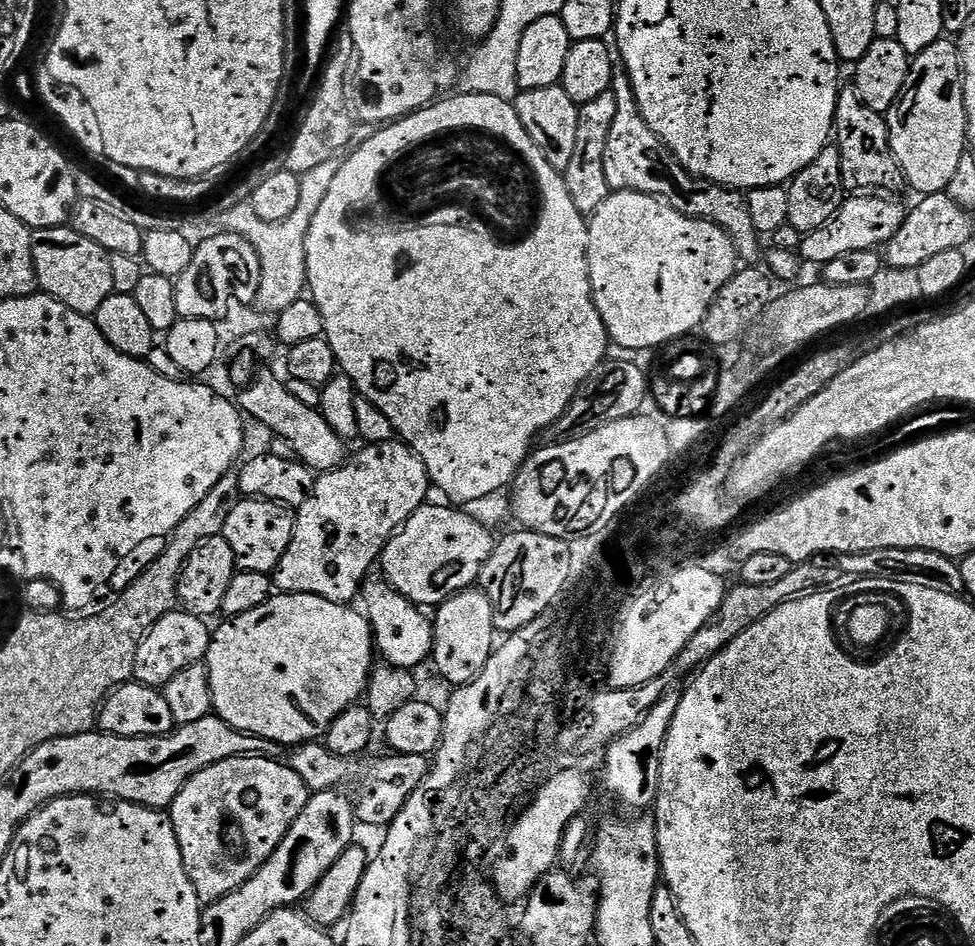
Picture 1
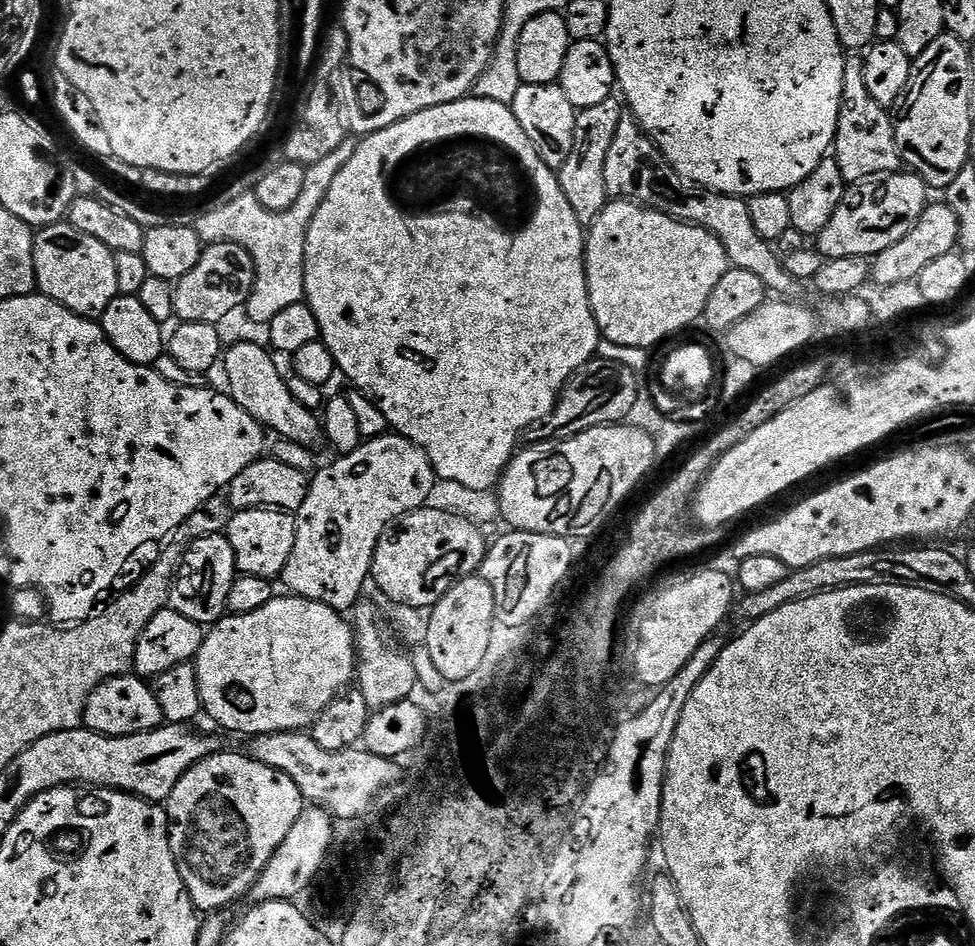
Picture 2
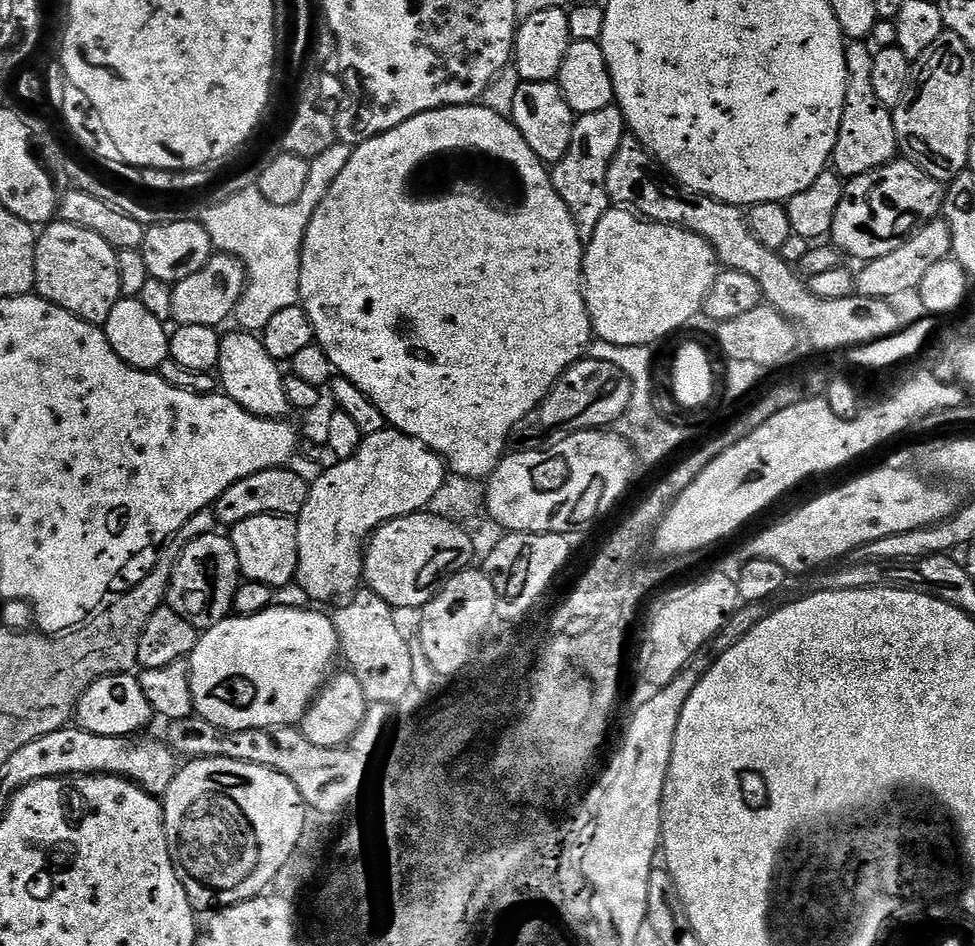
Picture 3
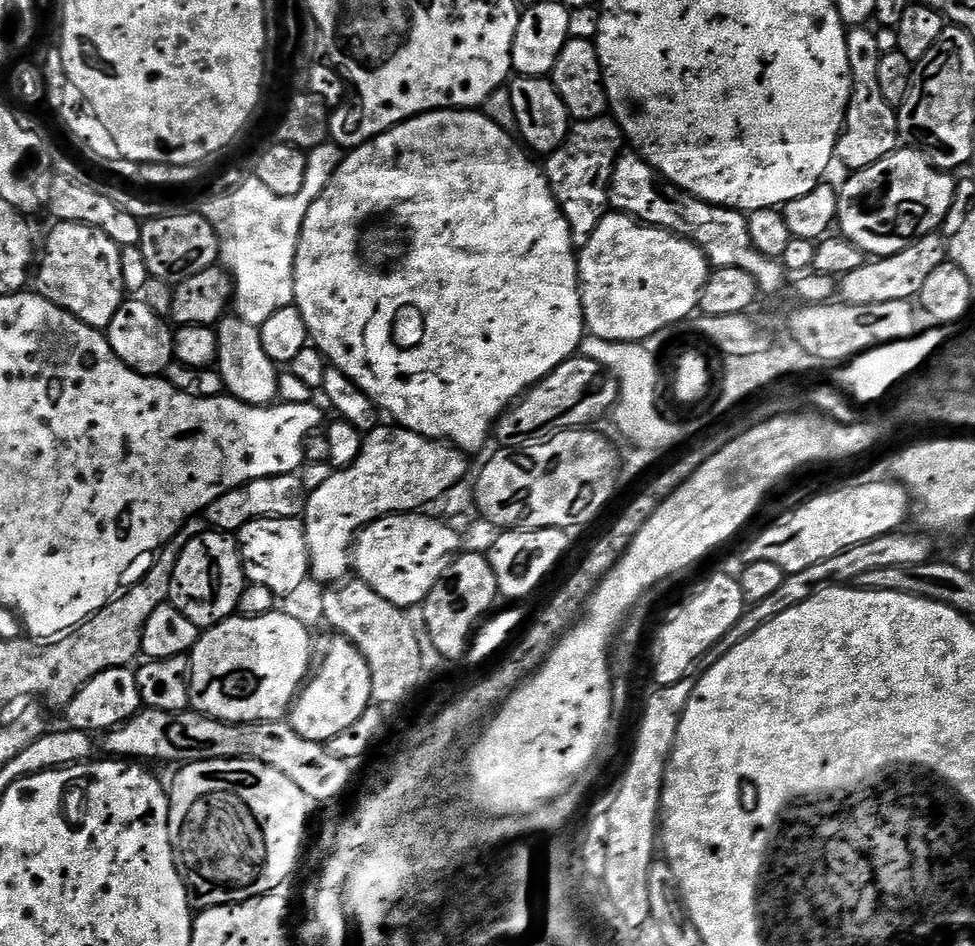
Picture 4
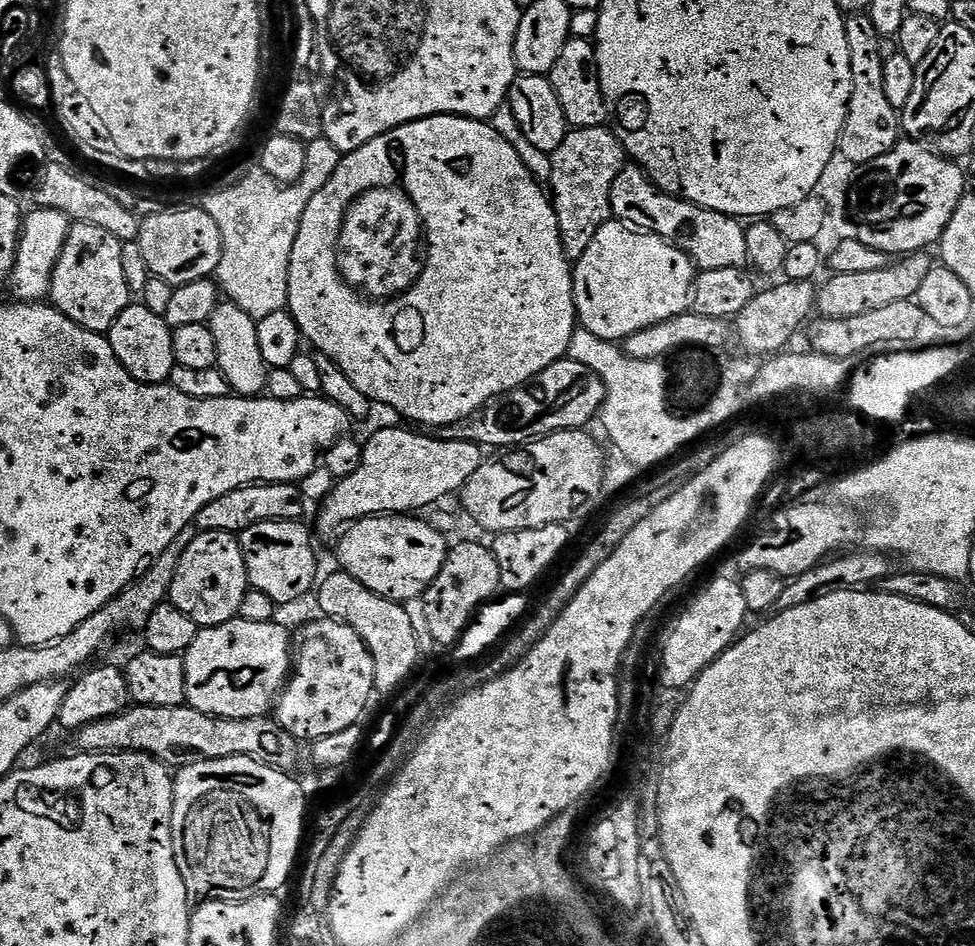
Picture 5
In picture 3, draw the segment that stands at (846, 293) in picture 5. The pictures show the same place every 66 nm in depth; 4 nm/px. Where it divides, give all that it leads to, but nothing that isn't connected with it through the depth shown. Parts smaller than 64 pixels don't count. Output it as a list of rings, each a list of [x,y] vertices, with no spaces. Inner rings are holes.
[[[942,218],[923,224],[917,232],[898,250],[890,250],[890,254],[882,254],[882,258],[874,258],[863,265],[861,272],[855,273],[856,292],[861,296],[890,301],[894,294],[919,289],[922,277],[930,271],[930,266],[949,259],[952,256],[952,235],[950,226]]]

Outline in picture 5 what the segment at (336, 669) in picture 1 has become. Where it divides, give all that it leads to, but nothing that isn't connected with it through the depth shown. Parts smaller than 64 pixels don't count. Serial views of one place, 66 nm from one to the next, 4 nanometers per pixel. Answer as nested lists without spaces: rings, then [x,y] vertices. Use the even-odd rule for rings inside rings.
[[[239,618],[197,631],[183,658],[187,707],[222,718],[269,715],[294,664],[290,632],[288,636],[280,622],[246,622]]]

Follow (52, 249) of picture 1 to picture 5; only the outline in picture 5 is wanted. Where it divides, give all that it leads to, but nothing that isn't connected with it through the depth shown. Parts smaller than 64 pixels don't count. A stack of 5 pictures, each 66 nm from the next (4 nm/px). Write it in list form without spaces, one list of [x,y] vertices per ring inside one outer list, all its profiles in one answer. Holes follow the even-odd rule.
[[[73,223],[54,266],[48,291],[52,307],[86,330],[107,334],[110,326],[118,322],[118,314],[134,300],[133,292],[126,286],[126,273],[122,271],[123,249],[124,244],[107,230]]]

